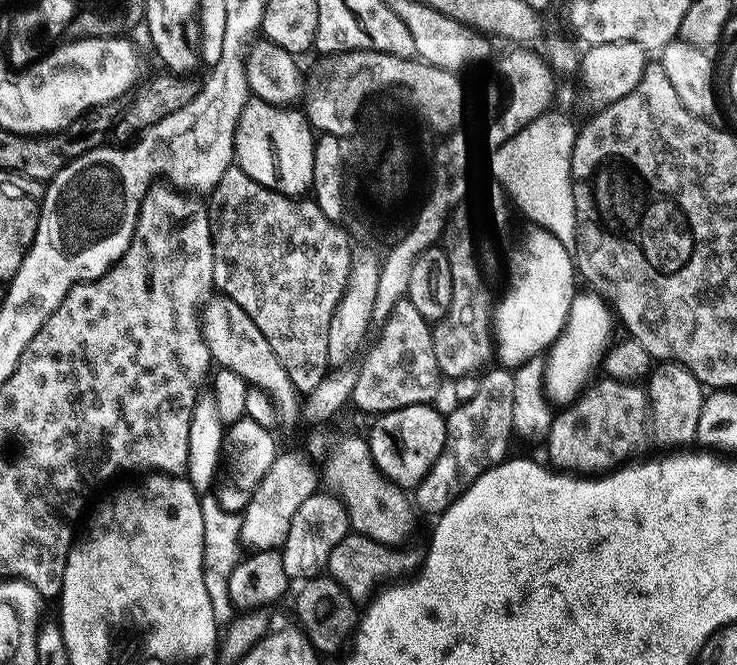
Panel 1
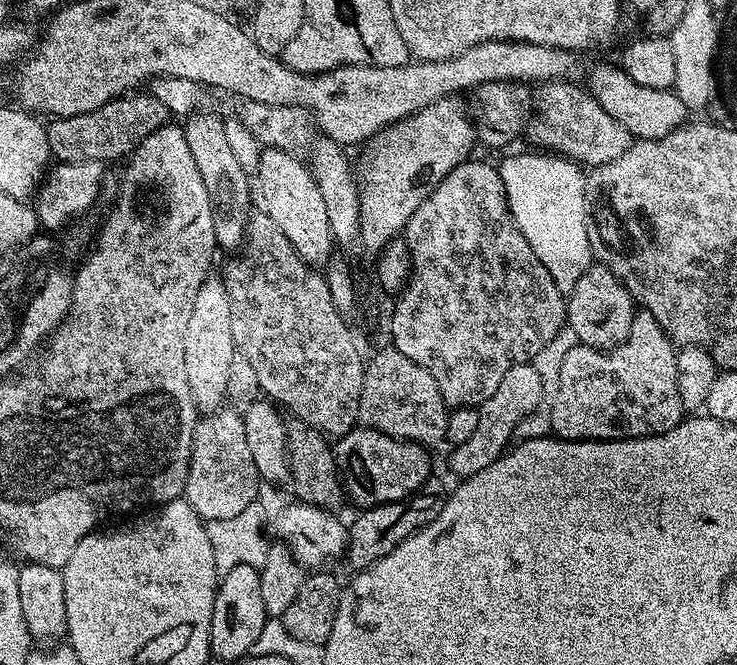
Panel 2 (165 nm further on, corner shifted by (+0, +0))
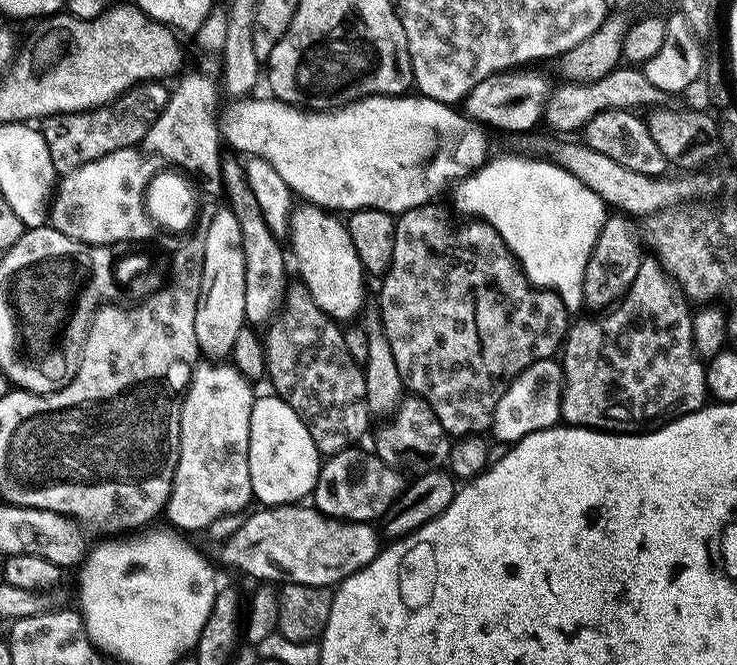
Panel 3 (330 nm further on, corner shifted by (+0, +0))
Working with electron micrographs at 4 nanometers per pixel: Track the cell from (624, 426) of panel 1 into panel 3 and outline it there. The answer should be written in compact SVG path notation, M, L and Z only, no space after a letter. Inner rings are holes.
M649 259L639 261L634 282L615 307L603 314L581 315L576 318L581 320L571 321L562 345L564 394L560 415L565 425L636 434L650 432L679 415L685 416L705 407L709 399L704 373L706 364L696 350L692 333L693 305L659 260Z

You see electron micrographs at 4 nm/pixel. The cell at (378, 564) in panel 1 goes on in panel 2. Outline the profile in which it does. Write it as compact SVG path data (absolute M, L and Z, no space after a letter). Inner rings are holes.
M413 494L406 500L394 500L390 504L373 503L356 521L351 521L348 532L346 561L352 570L363 570L390 554L402 542L423 530L440 513L441 501L425 494Z

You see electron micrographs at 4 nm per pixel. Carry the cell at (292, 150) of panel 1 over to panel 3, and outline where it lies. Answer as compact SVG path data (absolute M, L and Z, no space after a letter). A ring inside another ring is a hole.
M307 202L301 203L299 206L293 207L292 210L292 223L290 225L290 241L292 240L292 250L290 246L290 252L296 255L296 264L294 260L294 268L300 271L299 283L304 285L306 290L310 294L310 298L319 306L329 317L329 319L335 322L343 322L342 320L348 320L346 322L352 322L357 319L364 312L366 308L366 302L364 302L364 280L366 281L366 273L362 262L358 258L358 250L354 250L354 242L350 242L350 234L348 233L348 225L339 215L333 214L331 211L323 208L317 208L315 204L309 204Z

